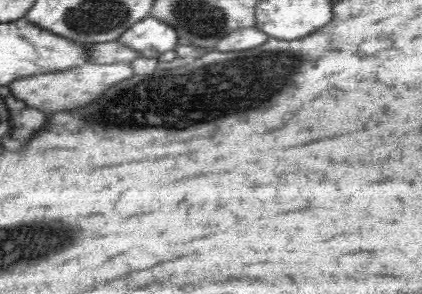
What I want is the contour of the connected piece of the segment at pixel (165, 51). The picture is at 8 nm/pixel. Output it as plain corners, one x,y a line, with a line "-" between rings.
145,17
137,21
118,40
143,57
153,56
159,59
173,55
178,44
175,29
156,17

